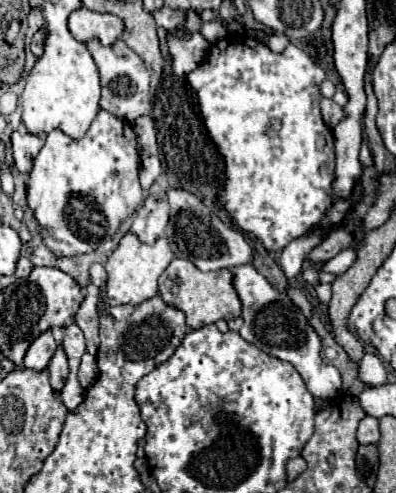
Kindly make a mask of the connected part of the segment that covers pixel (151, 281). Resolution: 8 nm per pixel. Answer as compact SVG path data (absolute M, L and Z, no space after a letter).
M127 232L117 246L117 250L107 258L105 270L107 270L107 286L105 286L105 298L103 308L109 306L121 306L121 304L141 304L153 296L157 296L157 278L163 274L163 270L173 260L173 252L169 248L169 242L159 238L155 246L143 246L135 234Z

